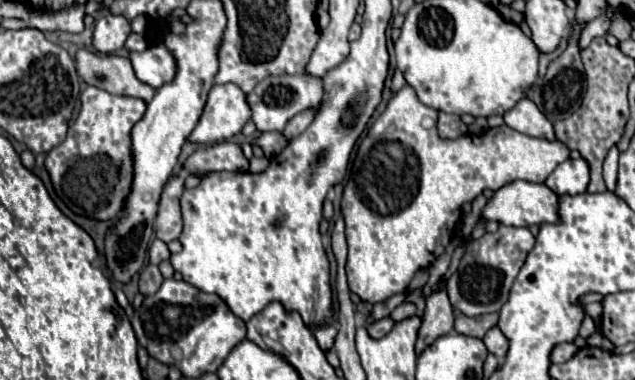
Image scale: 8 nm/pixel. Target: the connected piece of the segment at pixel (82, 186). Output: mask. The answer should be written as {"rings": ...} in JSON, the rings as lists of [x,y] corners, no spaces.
{"rings":[[[86,87],[80,95],[80,101],[80,115],[68,129],[66,141],[48,153],[46,169],[52,177],[58,197],[68,205],[68,209],[84,217],[108,221],[122,211],[124,193],[128,195],[130,191],[130,129],[144,115],[146,103],[134,97],[112,95],[98,87]]]}

